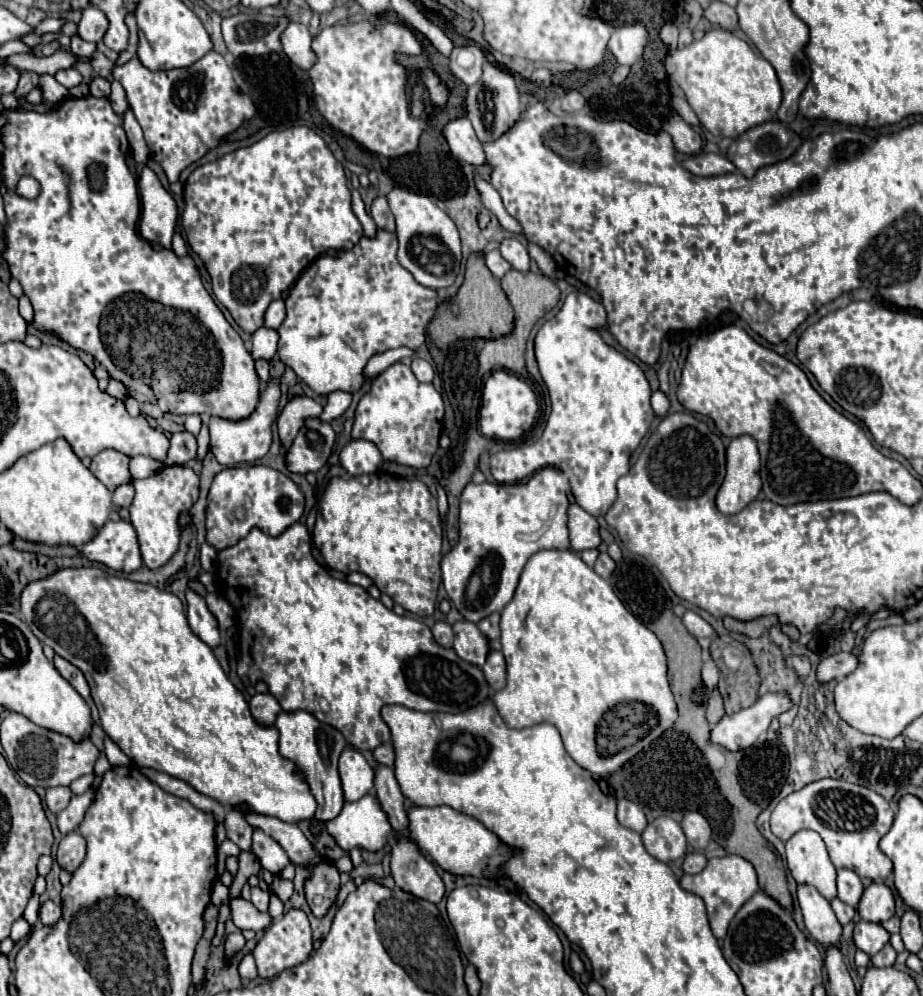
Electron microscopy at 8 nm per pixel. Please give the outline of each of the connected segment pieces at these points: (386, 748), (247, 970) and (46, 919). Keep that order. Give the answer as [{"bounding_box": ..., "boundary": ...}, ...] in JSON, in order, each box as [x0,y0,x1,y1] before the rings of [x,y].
[{"bounding_box":[372,744,394,766],"boundary":[[[380,744],[378,748],[372,750],[372,756],[378,764],[384,764],[384,766],[392,766],[392,760],[394,760],[394,752],[392,752],[392,744]]]},{"bounding_box":[238,954,258,980],"boundary":[[[246,954],[246,956],[240,960],[238,970],[240,970],[240,976],[242,976],[242,978],[250,978],[250,980],[254,980],[254,978],[258,976],[258,974],[256,974],[256,964],[254,964],[252,954]]]},{"bounding_box":[40,900,62,926],"boundary":[[[50,900],[42,904],[42,908],[40,908],[40,922],[44,926],[54,926],[60,918],[62,918],[62,908],[58,904],[54,904]]]}]

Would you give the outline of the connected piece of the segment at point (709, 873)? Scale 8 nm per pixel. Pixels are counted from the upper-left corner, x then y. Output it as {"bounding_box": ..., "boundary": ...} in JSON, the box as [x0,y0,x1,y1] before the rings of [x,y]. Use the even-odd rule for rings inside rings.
{"bounding_box":[680,856,756,940],"boundary":[[[722,856],[722,858],[710,858],[706,868],[700,874],[684,874],[680,878],[680,886],[686,892],[692,892],[700,896],[708,910],[708,920],[712,934],[722,940],[726,936],[728,924],[734,918],[734,914],[740,910],[740,906],[754,894],[752,892],[752,872],[756,872],[750,862],[740,856]]]}

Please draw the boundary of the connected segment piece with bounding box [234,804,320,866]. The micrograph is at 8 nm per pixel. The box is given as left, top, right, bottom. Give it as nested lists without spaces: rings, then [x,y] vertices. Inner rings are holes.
[[[240,804],[238,808],[234,808],[238,812],[242,812],[242,816],[246,818],[246,822],[252,828],[260,828],[262,832],[266,832],[268,836],[272,836],[286,852],[288,858],[292,860],[292,864],[314,864],[320,862],[320,854],[314,848],[314,844],[300,832],[300,828],[296,824],[290,822],[282,822],[274,816],[264,816],[264,814],[256,814],[252,812],[246,804]]]

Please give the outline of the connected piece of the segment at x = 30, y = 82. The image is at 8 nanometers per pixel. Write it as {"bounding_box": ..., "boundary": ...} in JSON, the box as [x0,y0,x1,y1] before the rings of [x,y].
{"bounding_box":[14,72,35,97],"boundary":[[[21,72],[21,77],[14,92],[16,97],[27,95],[35,87],[34,79],[31,73]]]}

